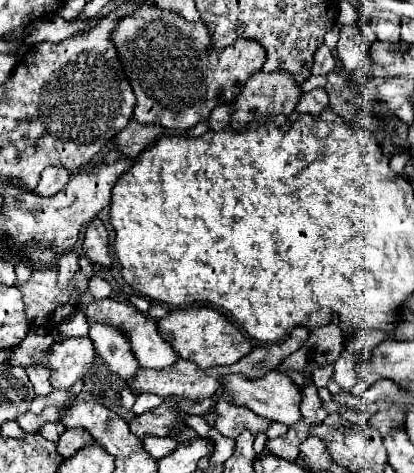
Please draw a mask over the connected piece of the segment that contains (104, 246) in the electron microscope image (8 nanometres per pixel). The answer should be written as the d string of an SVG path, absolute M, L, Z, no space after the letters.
M93 219L87 227L85 239L83 239L83 251L93 263L101 267L113 265L111 253L109 253L109 233L99 219Z

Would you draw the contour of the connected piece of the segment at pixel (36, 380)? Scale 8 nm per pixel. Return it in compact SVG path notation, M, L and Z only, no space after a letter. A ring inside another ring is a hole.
M31 365L31 367L25 367L25 371L27 371L27 377L29 377L37 395L49 395L53 391L53 387L49 383L49 369L47 367Z

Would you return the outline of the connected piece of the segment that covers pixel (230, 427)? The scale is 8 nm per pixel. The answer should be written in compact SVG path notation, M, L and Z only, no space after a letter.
M225 399L217 401L217 421L215 421L215 429L231 439L237 439L237 435L241 431L251 431L253 435L265 433L271 425L271 419L261 419L257 417L253 411L249 411L247 407L235 407L231 403L227 403Z

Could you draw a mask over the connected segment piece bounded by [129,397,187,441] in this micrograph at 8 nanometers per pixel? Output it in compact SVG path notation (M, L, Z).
M165 399L161 407L149 411L149 413L143 413L139 417L135 417L129 427L131 427L131 433L137 435L141 441L147 437L147 435L155 435L155 437L167 437L171 431L179 433L187 427L185 419L181 417L181 409L179 405L173 401L173 399Z

